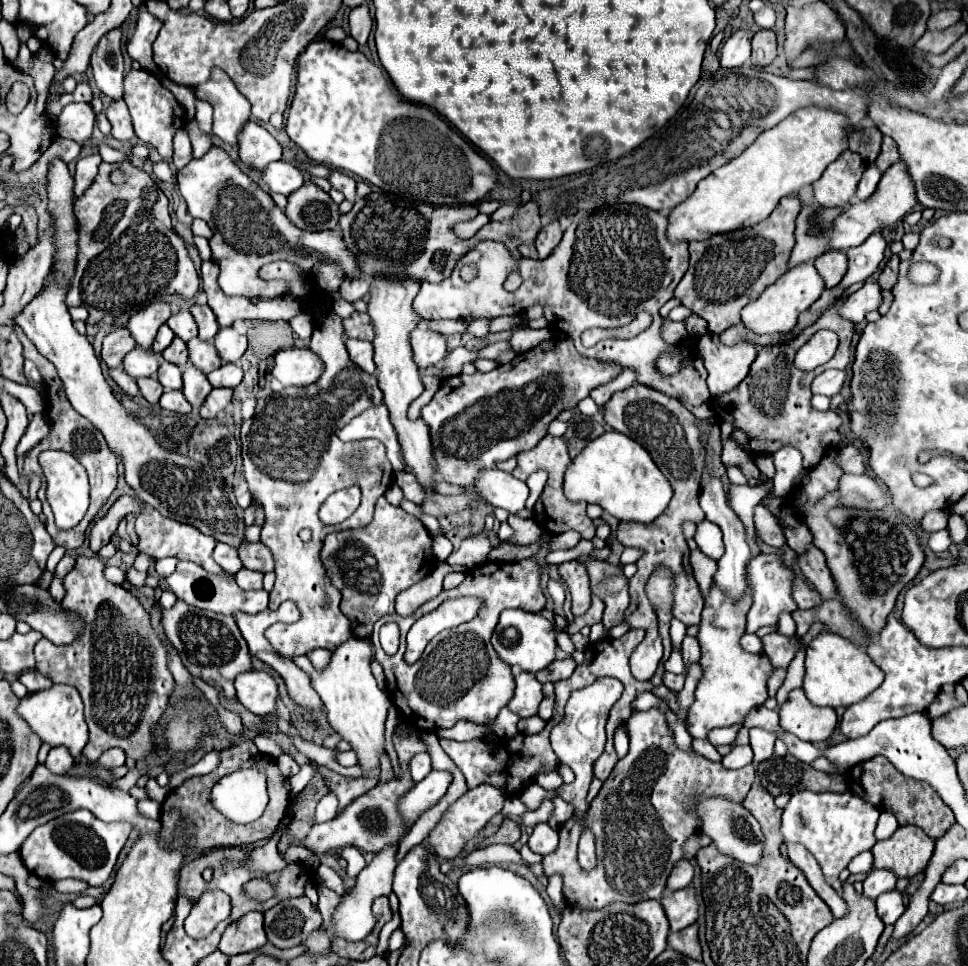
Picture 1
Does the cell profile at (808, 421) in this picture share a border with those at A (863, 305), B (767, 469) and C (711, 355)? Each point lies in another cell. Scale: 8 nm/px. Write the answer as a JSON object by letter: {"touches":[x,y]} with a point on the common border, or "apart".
{"A":{"touches":[844,317]},"B":{"touches":[762,454]},"C":{"touches":[741,380]}}

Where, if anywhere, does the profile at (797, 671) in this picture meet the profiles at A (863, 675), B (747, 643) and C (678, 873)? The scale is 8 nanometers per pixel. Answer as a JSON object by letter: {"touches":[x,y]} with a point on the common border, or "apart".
{"A":{"touches":[803,667]},"B":"apart","C":"apart"}

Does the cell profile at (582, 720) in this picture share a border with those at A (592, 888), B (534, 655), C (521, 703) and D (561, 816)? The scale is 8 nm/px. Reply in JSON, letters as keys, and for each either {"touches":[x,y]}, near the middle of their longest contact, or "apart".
{"A":{"touches":[583,814]},"B":"apart","C":"apart","D":{"touches":[568,802]}}

